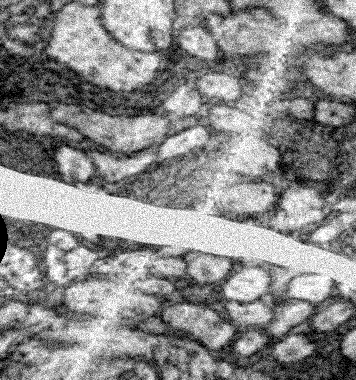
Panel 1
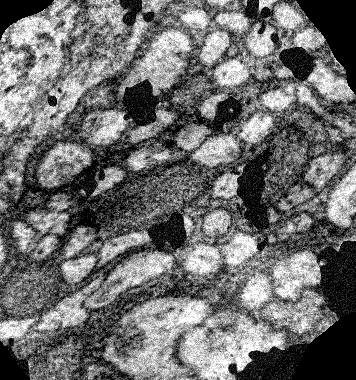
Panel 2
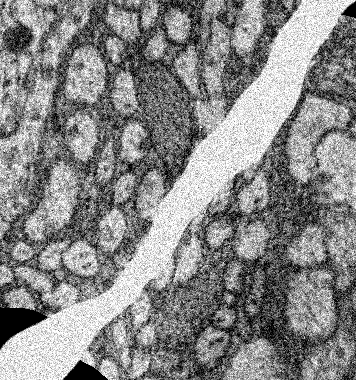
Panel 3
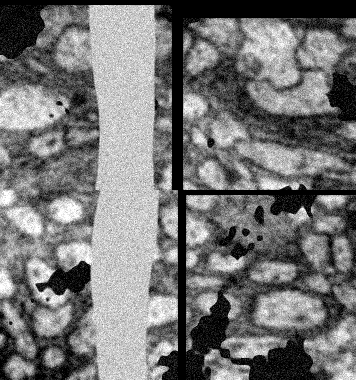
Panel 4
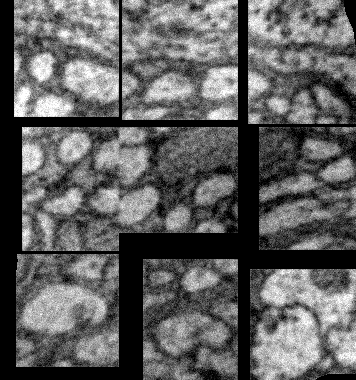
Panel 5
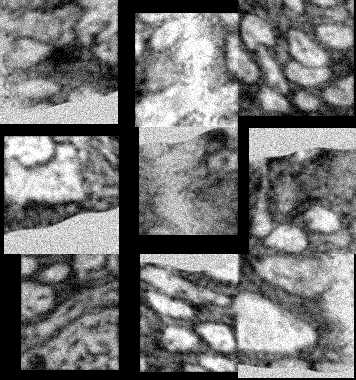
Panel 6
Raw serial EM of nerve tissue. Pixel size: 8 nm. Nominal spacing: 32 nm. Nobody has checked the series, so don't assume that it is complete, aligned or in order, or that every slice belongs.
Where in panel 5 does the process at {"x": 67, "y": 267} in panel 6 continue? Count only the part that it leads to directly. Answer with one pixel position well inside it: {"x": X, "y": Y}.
{"x": 278, "y": 103}

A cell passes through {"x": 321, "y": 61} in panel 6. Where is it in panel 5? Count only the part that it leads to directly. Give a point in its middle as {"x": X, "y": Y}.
{"x": 72, "y": 148}

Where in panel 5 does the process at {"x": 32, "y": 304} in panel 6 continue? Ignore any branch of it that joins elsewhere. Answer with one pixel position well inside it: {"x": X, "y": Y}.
{"x": 224, "y": 82}

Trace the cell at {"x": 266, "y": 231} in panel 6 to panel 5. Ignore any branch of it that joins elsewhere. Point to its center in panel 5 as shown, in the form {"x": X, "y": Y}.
{"x": 45, "y": 222}

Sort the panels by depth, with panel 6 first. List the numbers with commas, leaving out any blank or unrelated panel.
6, 4, 3, 1, 2, 5

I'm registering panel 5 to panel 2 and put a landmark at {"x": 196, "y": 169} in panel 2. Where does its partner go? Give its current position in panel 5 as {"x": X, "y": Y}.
{"x": 156, "y": 159}

